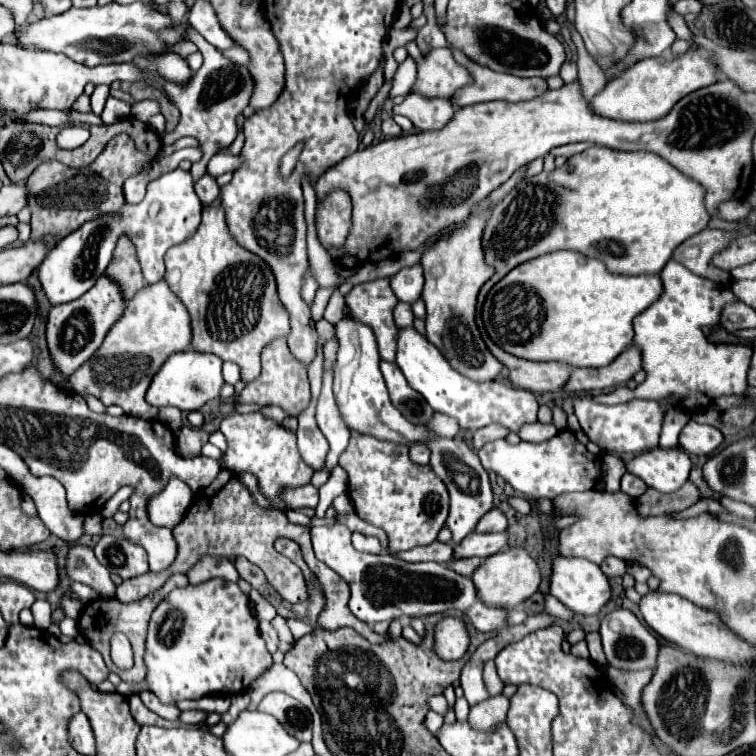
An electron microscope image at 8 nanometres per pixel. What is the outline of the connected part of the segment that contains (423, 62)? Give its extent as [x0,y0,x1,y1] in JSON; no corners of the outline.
[406,42,472,100]

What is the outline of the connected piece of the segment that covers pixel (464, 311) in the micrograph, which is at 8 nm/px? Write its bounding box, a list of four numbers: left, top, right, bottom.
[420,208,504,380]

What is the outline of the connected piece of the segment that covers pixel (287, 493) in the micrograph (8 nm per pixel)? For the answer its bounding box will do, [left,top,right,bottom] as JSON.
[280,484,318,508]

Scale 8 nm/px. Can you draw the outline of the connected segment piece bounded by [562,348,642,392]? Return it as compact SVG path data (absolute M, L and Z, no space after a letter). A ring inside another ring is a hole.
M628 348L620 356L602 368L574 368L572 376L564 384L564 392L590 392L608 390L626 384L642 368L640 350Z

